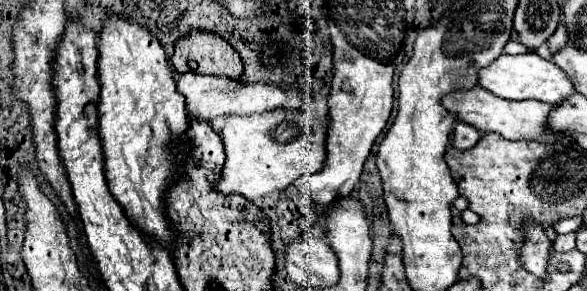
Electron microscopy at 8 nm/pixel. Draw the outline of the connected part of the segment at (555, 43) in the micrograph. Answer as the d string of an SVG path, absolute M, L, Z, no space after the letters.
M560 24L560 26L558 26L558 32L556 32L552 38L548 38L548 46L550 46L550 52L552 52L552 54L556 54L558 50L562 50L562 48L566 46L566 42L568 42L568 34L566 34L564 26Z

